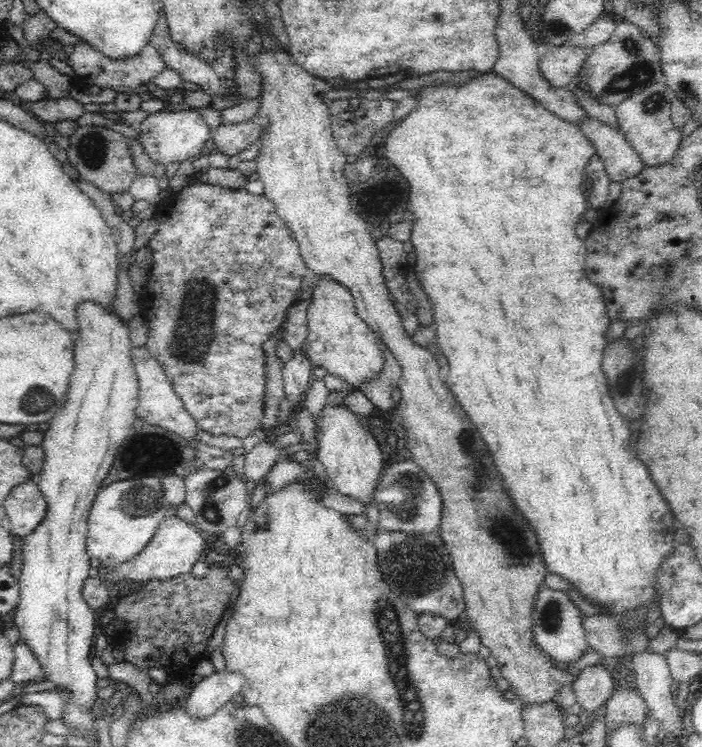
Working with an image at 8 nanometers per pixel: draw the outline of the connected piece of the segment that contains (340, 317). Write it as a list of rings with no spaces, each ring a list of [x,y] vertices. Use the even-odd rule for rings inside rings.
[[[334,279],[318,280],[316,288],[314,288],[312,304],[308,308],[307,319],[308,332],[304,353],[309,357],[310,362],[325,368],[330,375],[344,380],[346,386],[350,386],[352,390],[361,390],[362,384],[369,383],[370,380],[374,380],[382,374],[385,356],[378,346],[377,336],[369,325],[358,316],[352,295],[344,285]]]

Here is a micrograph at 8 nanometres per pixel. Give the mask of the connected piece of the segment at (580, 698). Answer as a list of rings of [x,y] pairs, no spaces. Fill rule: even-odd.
[[[594,665],[582,669],[578,678],[575,680],[572,686],[575,700],[580,706],[581,711],[588,714],[587,720],[593,719],[596,712],[605,712],[607,704],[610,702],[610,697],[612,696],[612,690],[614,690],[614,685],[612,684],[613,674],[613,671],[607,667]]]

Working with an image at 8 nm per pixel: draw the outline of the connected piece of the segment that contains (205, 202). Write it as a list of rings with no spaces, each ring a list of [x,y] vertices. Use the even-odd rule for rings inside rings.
[[[193,179],[183,189],[166,196],[155,208],[154,217],[158,222],[158,229],[148,244],[153,252],[153,265],[152,274],[149,274],[150,284],[144,293],[148,294],[146,304],[144,304],[144,317],[148,320],[149,326],[146,347],[170,379],[175,394],[183,400],[186,410],[194,417],[202,430],[214,436],[229,434],[242,439],[246,438],[261,425],[265,413],[263,409],[266,386],[264,343],[270,340],[276,331],[282,331],[288,308],[300,299],[298,296],[300,286],[308,268],[299,253],[299,244],[293,238],[293,233],[288,229],[287,224],[280,218],[275,204],[264,195],[252,195],[244,188],[234,190]]]

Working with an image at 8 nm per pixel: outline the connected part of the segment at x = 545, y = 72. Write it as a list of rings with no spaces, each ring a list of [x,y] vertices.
[[[562,46],[554,51],[541,53],[539,69],[542,77],[553,88],[569,89],[574,82],[579,70],[586,60],[589,51],[587,48],[576,46]]]

